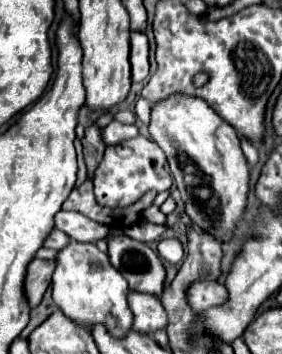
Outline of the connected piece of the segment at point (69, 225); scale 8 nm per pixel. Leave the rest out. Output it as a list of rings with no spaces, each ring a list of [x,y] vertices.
[[[60,210],[54,216],[54,228],[62,230],[68,238],[76,242],[96,242],[98,238],[106,238],[106,226],[82,214],[74,214],[66,210]]]

